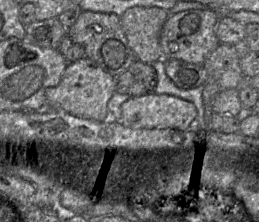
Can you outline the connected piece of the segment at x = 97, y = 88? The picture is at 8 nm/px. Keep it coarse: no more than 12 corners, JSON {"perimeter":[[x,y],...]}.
{"perimeter":[[84,56],[70,62],[47,108],[103,122],[115,78]]}

